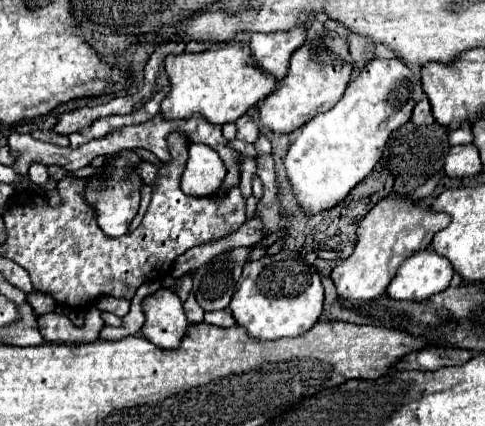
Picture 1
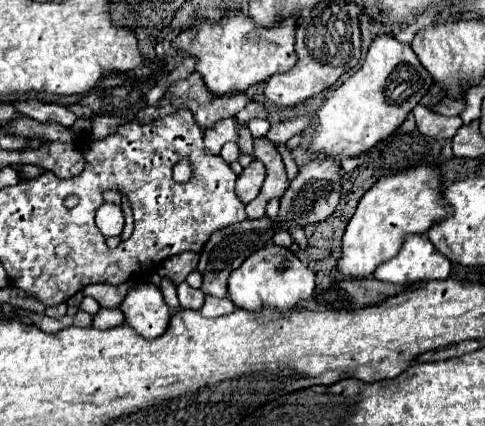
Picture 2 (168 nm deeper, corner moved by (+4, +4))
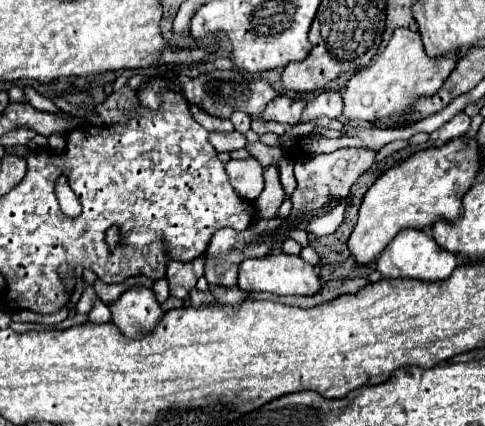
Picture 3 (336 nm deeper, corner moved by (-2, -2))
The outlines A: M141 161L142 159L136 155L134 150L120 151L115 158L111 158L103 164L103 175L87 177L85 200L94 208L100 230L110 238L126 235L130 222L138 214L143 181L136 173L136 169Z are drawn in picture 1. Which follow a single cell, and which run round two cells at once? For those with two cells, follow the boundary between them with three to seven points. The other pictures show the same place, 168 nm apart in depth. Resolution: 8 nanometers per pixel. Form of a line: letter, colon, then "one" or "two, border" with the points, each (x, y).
A: one

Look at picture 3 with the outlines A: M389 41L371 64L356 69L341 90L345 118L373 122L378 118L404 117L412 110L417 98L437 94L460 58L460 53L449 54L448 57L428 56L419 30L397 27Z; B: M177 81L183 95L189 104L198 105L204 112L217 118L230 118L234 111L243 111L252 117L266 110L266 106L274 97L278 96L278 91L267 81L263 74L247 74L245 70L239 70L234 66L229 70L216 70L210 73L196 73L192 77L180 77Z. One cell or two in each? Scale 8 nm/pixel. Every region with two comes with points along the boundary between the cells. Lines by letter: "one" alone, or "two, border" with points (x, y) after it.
A: one
B: one

